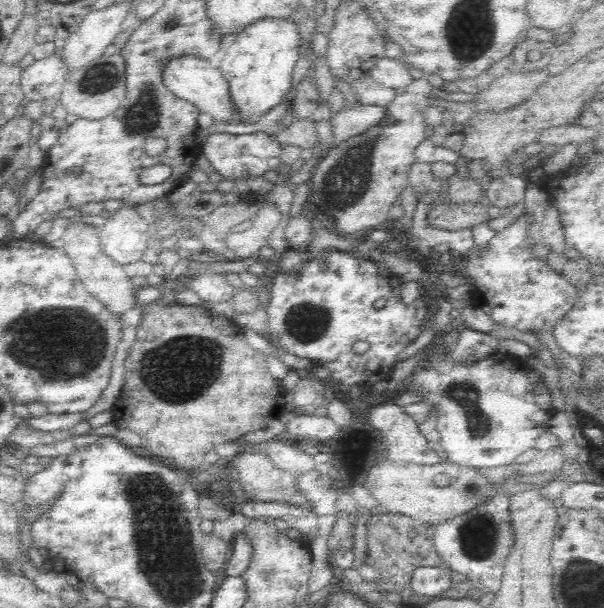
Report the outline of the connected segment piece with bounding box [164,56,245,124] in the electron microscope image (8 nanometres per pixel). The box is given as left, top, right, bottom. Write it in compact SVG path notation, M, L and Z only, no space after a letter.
M192 56L171 61L165 67L164 85L178 98L194 104L200 113L210 116L214 124L218 122L222 124L245 123L245 120L238 115L238 107L234 106L225 76L209 61Z

